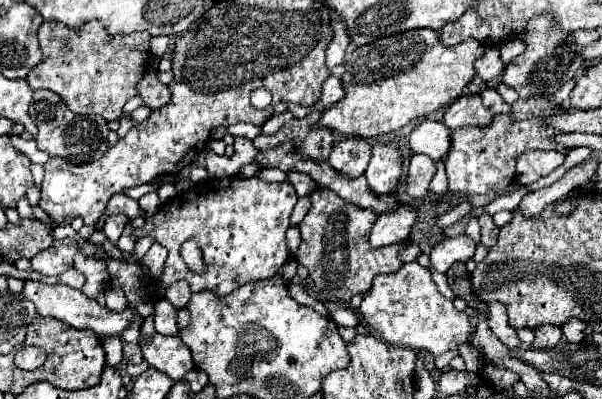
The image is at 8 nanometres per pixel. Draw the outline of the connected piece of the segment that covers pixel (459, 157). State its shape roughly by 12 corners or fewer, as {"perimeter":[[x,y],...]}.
{"perimeter":[[546,97],[518,99],[514,121],[452,133],[445,161],[458,197],[514,183],[516,157],[556,149]]}

